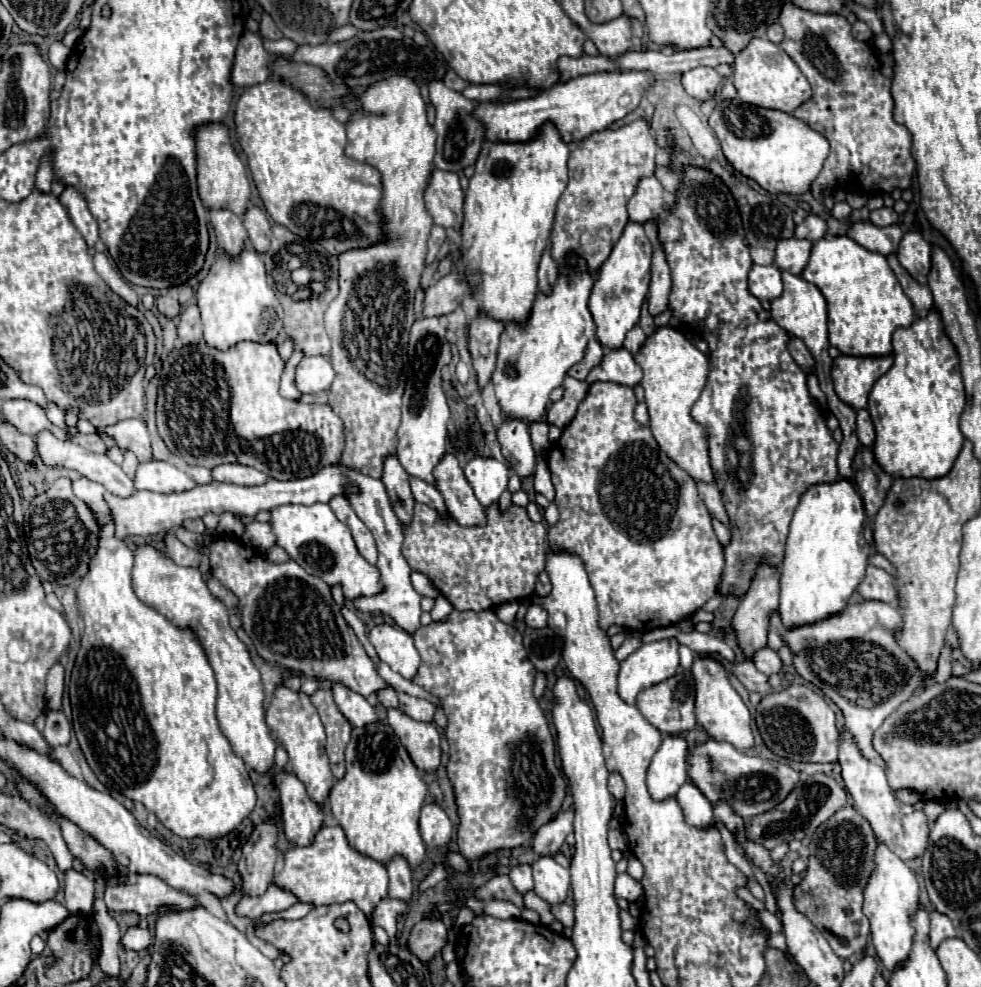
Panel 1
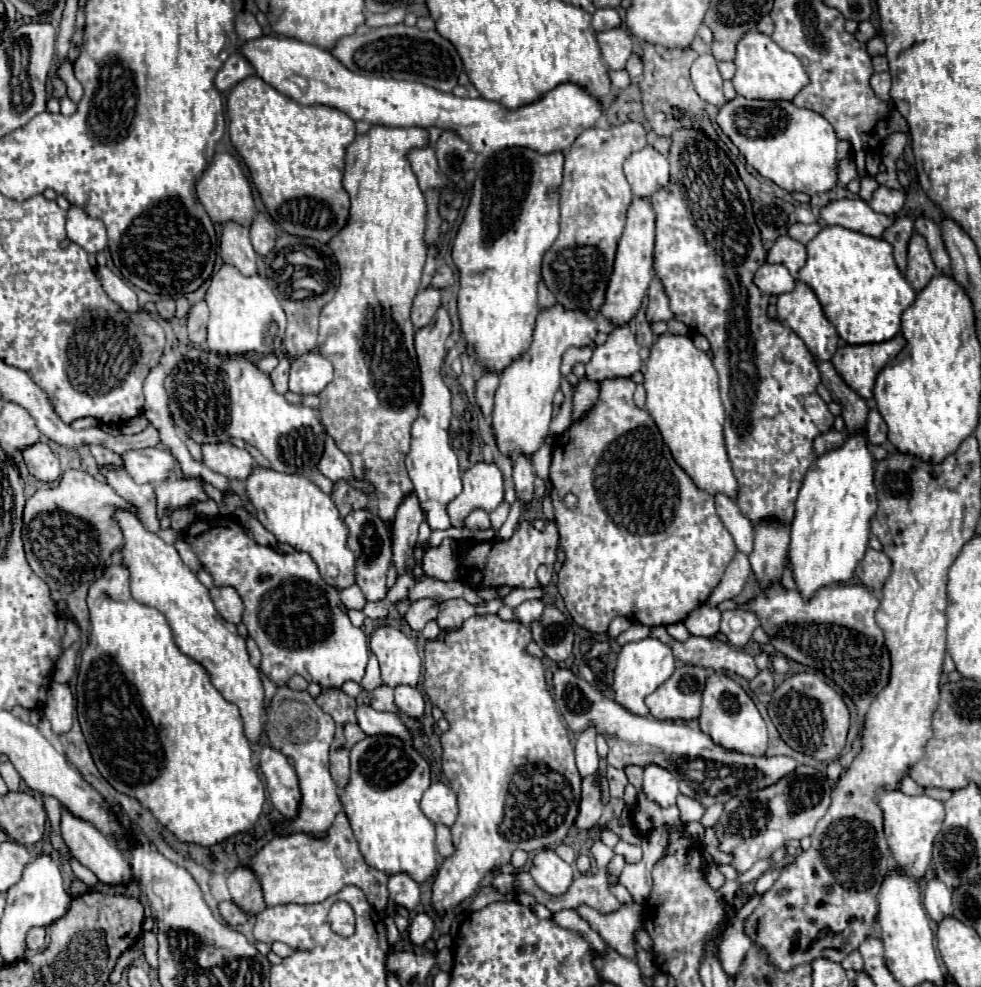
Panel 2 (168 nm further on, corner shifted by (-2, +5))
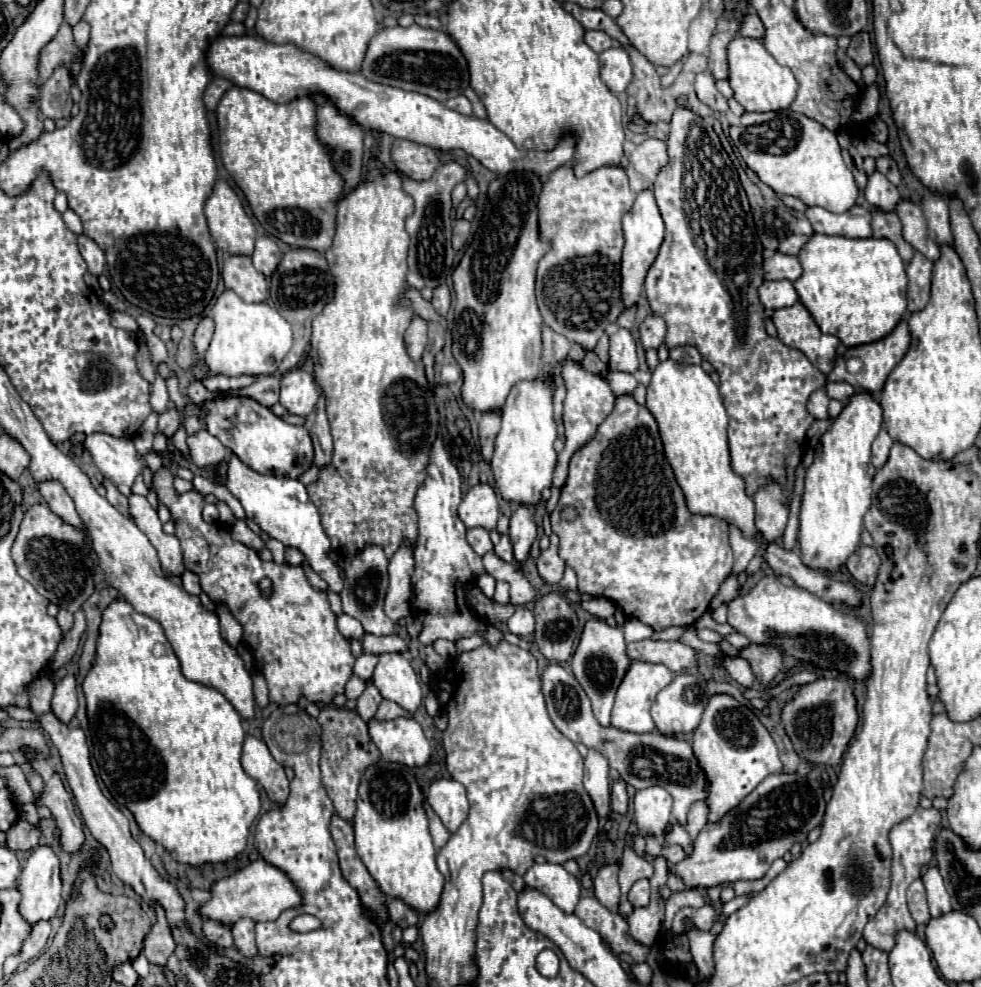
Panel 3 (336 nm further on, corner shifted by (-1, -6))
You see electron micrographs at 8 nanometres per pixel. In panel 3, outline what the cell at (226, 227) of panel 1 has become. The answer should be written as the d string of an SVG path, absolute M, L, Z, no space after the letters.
M227 256L221 270L227 290L235 290L245 302L265 302L269 294L269 284L263 274L259 274L249 256Z

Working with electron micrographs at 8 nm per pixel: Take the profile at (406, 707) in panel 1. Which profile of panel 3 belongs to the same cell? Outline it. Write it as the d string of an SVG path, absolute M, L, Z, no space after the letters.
M383 700L379 704L379 710L375 712L375 720L393 720L399 716L409 716L409 714L401 706L397 706L395 702L389 702L389 700Z

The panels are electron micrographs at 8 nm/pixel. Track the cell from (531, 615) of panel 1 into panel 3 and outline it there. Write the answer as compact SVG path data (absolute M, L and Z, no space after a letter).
M525 606L515 608L513 616L507 620L507 628L509 628L509 632L513 632L513 634L517 634L521 638L531 636L533 630L535 630L535 616L533 616L533 612L529 608L525 608Z

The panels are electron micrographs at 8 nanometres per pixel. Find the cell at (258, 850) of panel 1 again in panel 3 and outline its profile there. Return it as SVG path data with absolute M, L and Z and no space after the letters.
M249 918L239 920L233 930L233 940L235 940L235 948L239 950L239 954L243 954L245 958L257 958L257 944L255 944L255 922Z

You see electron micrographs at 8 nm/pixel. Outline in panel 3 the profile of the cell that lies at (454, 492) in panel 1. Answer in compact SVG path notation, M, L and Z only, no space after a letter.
M471 528L471 530L467 530L467 542L475 550L475 554L479 554L479 556L487 554L489 550L493 550L493 542L489 538L489 532L483 530L483 528Z

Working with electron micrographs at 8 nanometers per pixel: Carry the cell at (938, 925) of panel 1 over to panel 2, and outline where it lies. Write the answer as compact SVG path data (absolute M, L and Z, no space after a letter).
M936 877L926 883L924 907L930 915L930 919L936 923L940 923L940 919L952 917L952 891Z

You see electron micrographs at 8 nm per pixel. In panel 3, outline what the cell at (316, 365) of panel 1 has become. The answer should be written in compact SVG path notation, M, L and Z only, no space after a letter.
M291 370L281 378L279 404L297 416L307 416L319 398L319 388L313 376L305 370Z

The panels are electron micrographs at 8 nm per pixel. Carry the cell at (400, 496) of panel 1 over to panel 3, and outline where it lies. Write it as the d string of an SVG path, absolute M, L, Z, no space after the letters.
M401 546L389 562L389 588L385 596L385 614L397 622L411 614L411 574L415 568L413 552Z

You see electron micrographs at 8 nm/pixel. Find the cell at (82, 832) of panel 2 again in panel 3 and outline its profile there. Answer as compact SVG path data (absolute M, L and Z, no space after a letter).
M53 774L45 782L45 790L35 798L37 804L47 806L57 820L57 826L61 830L61 842L67 852L77 852L83 846L83 828L81 820L75 814L71 794L65 790L63 780L59 774Z

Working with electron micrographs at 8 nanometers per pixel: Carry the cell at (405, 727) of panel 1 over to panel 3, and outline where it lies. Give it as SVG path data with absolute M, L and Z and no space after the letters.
M371 684L371 686L367 686L367 690L363 690L363 694L357 698L357 712L359 712L359 716L367 722L367 720L371 720L373 718L373 714L375 714L375 710L377 710L377 706L381 704L381 694L379 694L379 690Z

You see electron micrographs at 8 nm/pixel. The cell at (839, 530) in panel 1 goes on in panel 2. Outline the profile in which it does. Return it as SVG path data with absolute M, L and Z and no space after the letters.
M852 435L840 449L820 455L808 469L796 499L788 551L790 569L802 599L812 599L820 587L850 581L856 565L864 559L870 539L870 519L878 507L872 465L874 459L868 453L866 439Z

